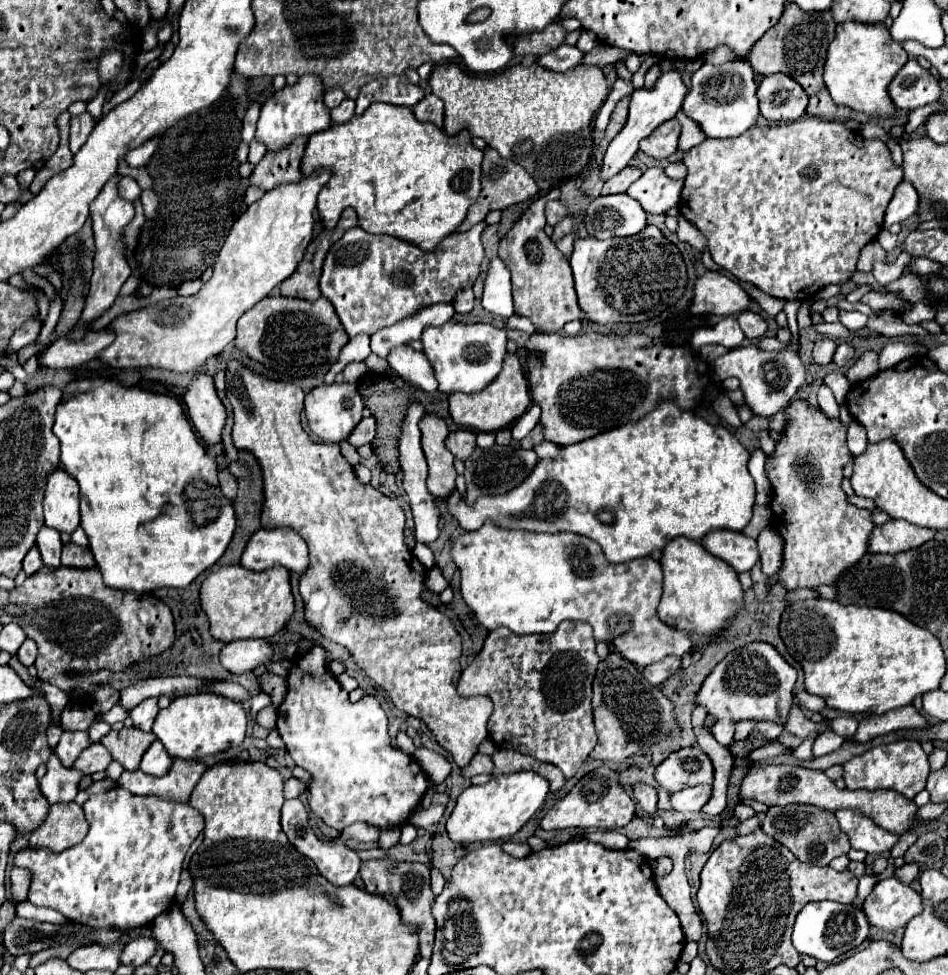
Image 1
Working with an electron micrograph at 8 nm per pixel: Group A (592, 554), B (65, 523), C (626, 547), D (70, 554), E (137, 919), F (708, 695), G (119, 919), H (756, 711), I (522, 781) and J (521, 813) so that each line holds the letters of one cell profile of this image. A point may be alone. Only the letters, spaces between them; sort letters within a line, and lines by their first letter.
A
B
C
D
E G
F H
I J

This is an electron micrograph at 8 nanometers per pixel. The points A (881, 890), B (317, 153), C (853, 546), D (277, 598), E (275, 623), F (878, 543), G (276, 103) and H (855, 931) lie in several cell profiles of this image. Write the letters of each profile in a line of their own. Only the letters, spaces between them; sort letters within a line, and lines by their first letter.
A
B
C
D E
F
G
H

